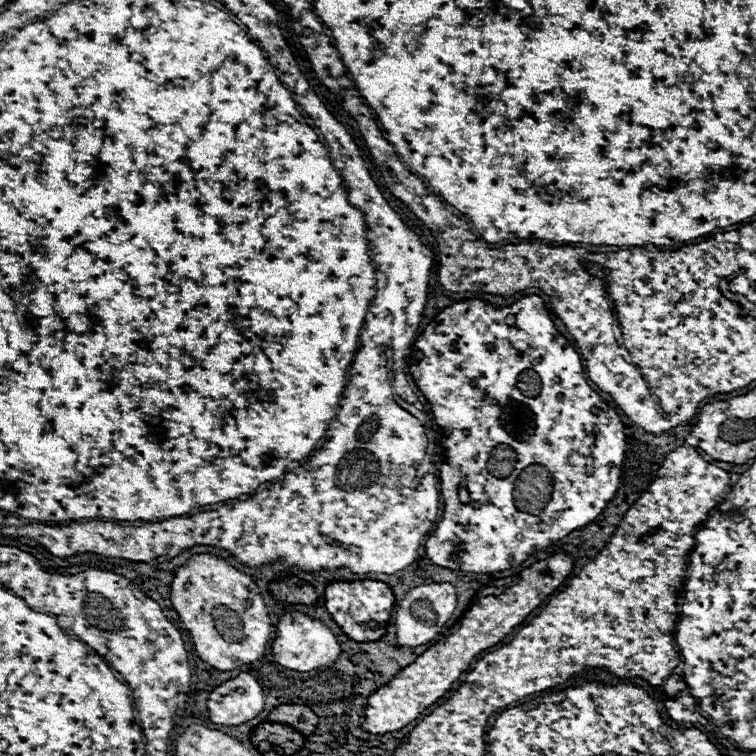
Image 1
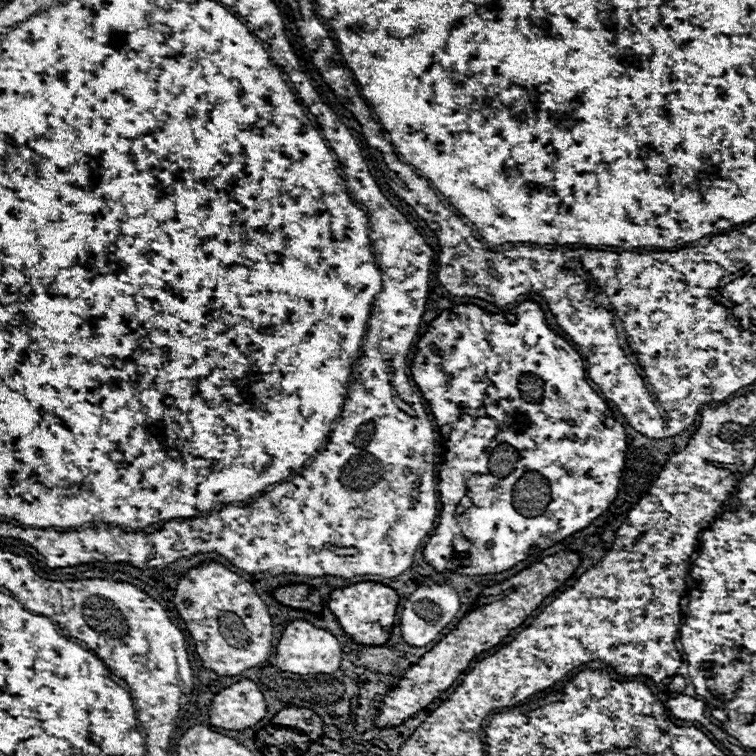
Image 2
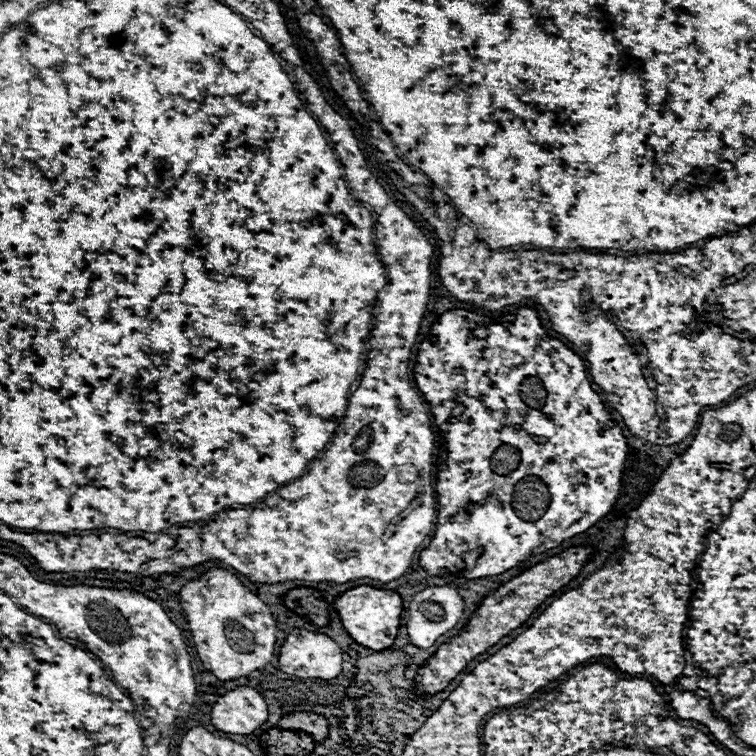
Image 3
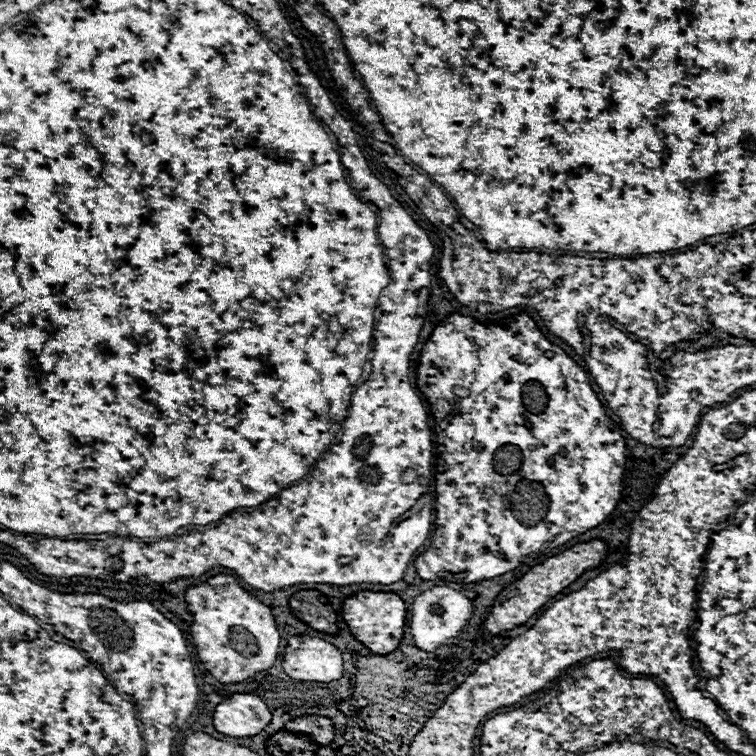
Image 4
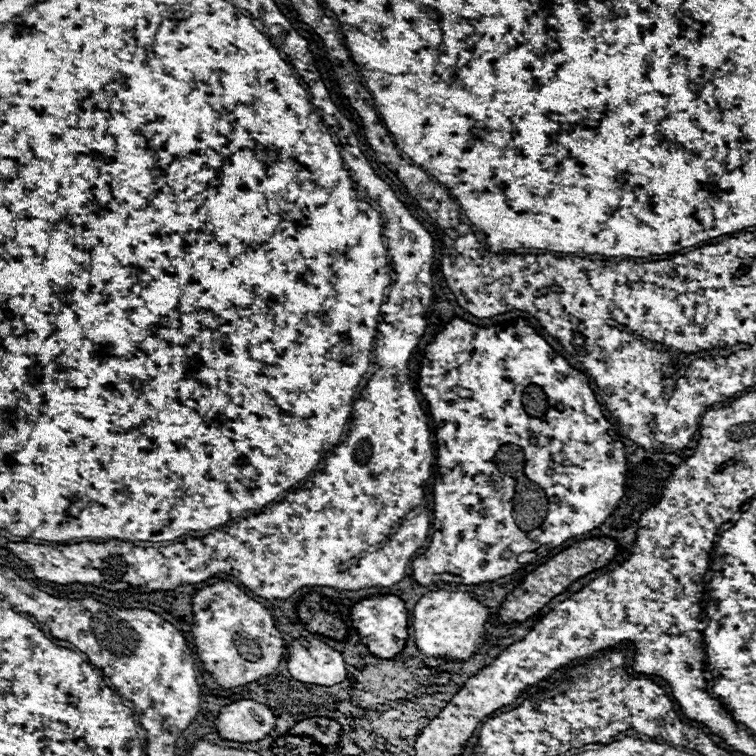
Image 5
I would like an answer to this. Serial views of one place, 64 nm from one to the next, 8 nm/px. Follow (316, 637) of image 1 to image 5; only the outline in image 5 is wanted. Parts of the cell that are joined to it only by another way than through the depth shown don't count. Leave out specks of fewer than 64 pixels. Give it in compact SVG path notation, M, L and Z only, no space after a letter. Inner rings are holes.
M296 638L288 648L288 672L294 680L334 686L346 678L342 654L320 640Z

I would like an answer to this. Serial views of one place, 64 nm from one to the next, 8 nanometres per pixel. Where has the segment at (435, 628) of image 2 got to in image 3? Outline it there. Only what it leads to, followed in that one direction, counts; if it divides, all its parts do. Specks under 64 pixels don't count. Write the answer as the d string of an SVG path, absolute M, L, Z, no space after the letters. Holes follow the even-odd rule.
M430 586L414 594L406 606L406 632L408 632L410 644L418 648L432 646L438 640L438 636L442 636L444 632L456 626L456 622L462 616L462 610L464 610L462 596L450 586Z

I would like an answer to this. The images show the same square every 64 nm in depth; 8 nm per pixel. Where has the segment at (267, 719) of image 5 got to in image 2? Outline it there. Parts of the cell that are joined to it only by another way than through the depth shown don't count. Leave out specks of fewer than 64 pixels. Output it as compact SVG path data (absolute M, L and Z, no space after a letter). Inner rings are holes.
M242 678L240 682L222 688L214 696L208 714L214 726L226 730L244 730L264 718L266 702L258 684Z

